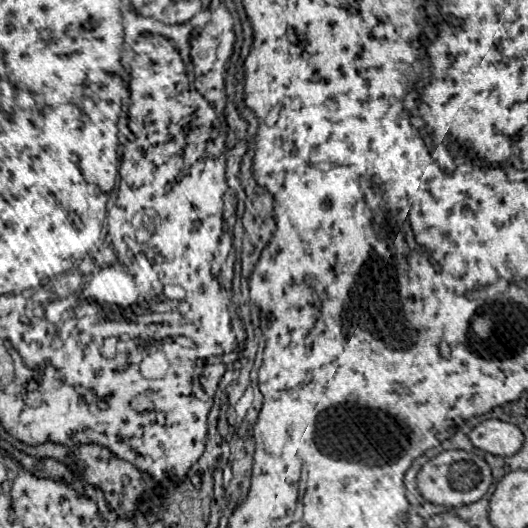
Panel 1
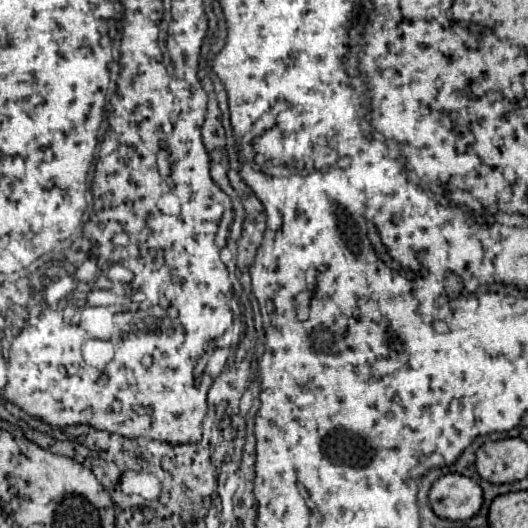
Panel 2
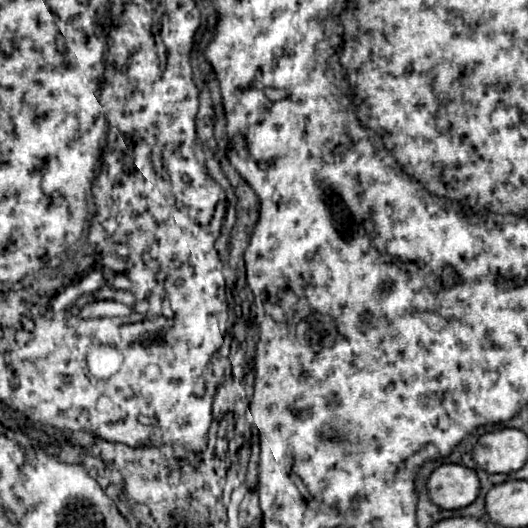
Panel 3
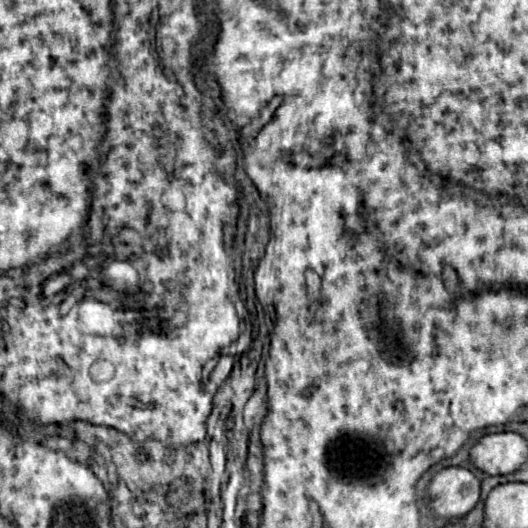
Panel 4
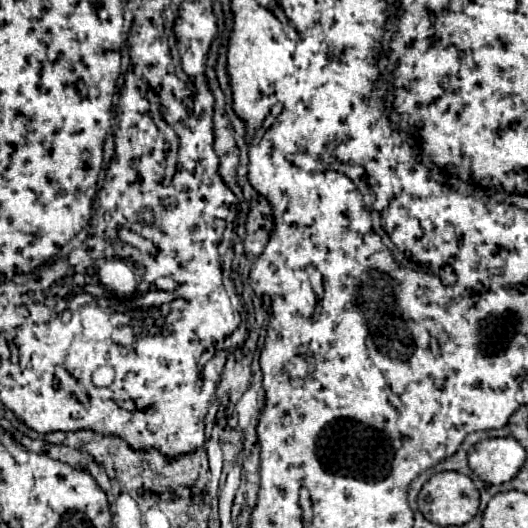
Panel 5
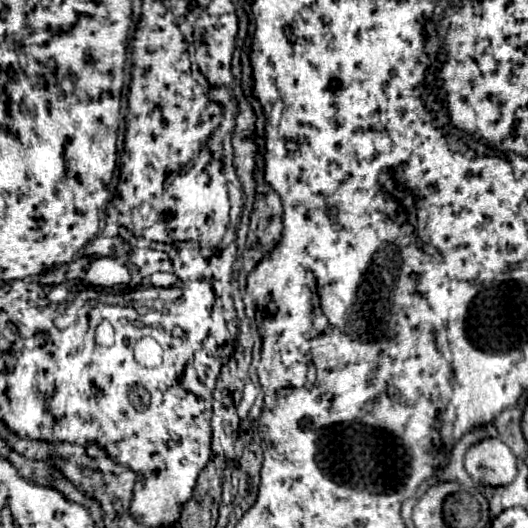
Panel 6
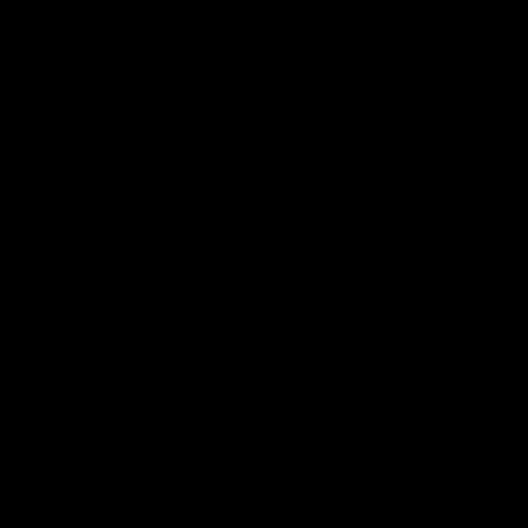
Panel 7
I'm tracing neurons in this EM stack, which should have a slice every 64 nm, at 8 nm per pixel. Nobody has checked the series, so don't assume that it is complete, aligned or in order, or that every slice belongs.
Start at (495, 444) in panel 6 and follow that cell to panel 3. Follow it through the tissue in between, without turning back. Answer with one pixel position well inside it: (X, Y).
(505, 452)

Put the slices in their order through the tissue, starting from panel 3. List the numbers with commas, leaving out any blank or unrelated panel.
3, 2, 4, 5, 1, 6

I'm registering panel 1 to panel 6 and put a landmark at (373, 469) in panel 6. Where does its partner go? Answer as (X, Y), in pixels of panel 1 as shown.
(373, 444)

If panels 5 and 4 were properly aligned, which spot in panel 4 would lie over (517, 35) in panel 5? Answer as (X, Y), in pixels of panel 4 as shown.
(515, 43)

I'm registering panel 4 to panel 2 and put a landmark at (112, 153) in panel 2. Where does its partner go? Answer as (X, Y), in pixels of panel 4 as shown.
(109, 154)

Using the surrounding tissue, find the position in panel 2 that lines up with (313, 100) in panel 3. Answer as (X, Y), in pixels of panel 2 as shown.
(318, 110)

